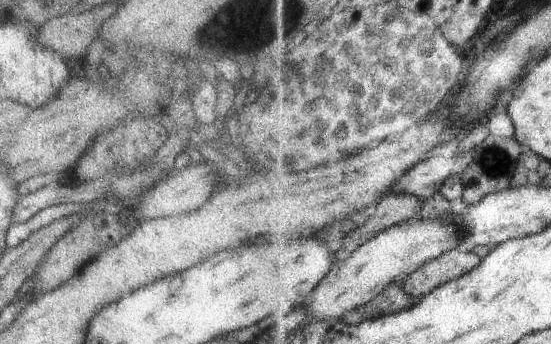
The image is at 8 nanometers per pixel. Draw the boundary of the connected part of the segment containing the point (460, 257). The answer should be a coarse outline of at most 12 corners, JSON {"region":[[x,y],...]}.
{"region":[[457,247],[405,276],[418,300],[473,271],[481,257]]}

